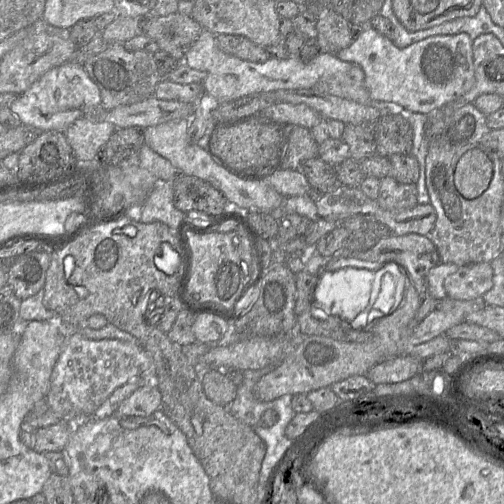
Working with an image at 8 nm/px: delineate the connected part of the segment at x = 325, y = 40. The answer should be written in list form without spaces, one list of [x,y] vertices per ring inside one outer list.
[[[333,9],[318,17],[316,29],[322,53],[337,54],[353,41],[350,23]]]

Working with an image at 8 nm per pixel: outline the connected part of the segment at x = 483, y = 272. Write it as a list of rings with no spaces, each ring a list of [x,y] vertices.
[[[490,262],[460,266],[444,280],[448,298],[468,301],[483,296],[493,285],[493,269]]]

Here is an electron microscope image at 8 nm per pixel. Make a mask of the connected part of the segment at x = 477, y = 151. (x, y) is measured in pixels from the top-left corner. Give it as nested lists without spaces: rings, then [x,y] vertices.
[[[485,146],[466,151],[460,158],[455,174],[454,184],[466,199],[480,196],[488,187],[492,175],[492,164],[482,152]]]

